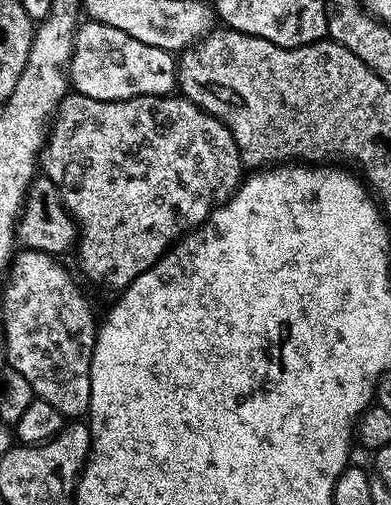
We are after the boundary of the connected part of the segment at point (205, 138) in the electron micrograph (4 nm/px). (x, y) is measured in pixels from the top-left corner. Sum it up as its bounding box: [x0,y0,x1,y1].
[48,92,243,291]

